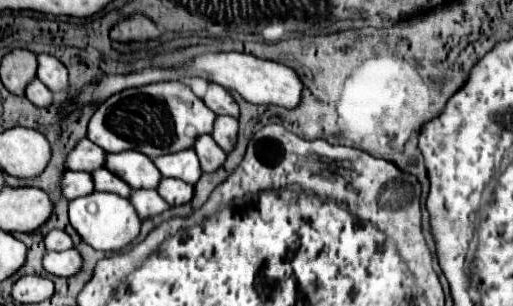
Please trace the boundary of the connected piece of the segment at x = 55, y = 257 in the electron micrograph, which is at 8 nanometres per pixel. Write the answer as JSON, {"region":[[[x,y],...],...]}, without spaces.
{"region":[[[76,249],[50,251],[50,253],[44,255],[42,265],[52,275],[72,277],[74,273],[78,273],[78,269],[82,269],[82,255]]]}

